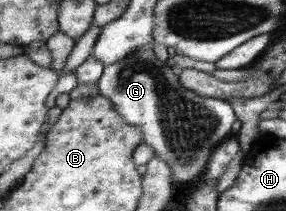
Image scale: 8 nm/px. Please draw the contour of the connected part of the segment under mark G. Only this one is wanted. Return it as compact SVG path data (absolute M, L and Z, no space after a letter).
M155 41L148 43L136 52L128 54L128 57L116 60L114 64L106 66L98 88L102 95L114 103L119 115L122 115L126 122L140 128L144 142L154 149L155 155L162 156L162 159L166 160L168 166L172 168L175 185L187 185L190 190L194 183L202 177L202 174L207 172L214 151L230 136L237 116L229 101L203 97L204 95L198 95L198 93L190 91L188 87L184 87L178 72L169 67L166 60L160 61L156 57L155 45Z

